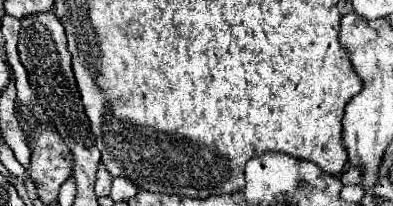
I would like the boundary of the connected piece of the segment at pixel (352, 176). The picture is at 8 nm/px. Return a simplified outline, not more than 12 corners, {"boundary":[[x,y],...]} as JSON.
{"boundary":[[349,167],[349,171],[341,175],[345,185],[361,185],[363,169]]}

